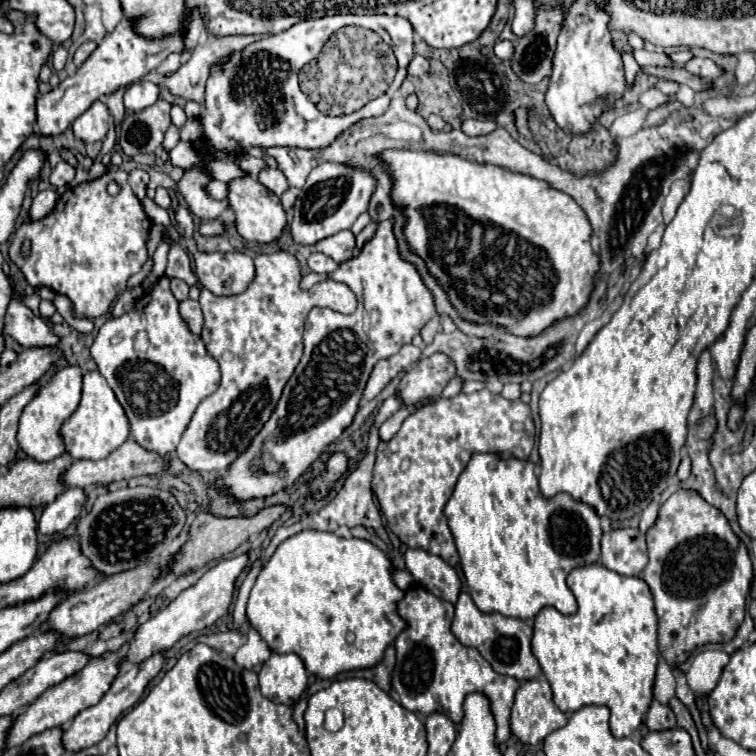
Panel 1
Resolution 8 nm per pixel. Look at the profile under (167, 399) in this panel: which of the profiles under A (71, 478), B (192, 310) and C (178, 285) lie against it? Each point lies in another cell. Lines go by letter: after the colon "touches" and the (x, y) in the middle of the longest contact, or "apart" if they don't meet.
A: touches (147, 447)
B: touches (185, 321)
C: touches (172, 292)

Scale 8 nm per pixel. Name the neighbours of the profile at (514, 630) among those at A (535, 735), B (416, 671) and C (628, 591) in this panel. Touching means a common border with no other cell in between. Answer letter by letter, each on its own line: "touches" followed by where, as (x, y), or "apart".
A: touches (531, 678)
B: touches (478, 650)
C: touches (532, 652)

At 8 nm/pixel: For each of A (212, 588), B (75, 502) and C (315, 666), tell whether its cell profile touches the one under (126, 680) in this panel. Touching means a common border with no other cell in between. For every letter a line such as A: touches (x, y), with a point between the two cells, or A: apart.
A: touches (146, 658)
B: apart
C: apart

